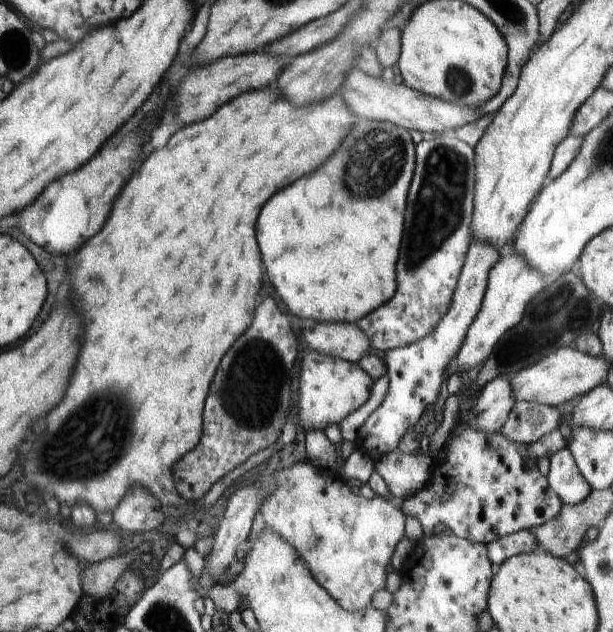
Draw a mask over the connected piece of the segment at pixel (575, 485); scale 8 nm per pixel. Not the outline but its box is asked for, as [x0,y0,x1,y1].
[547,449,592,505]

